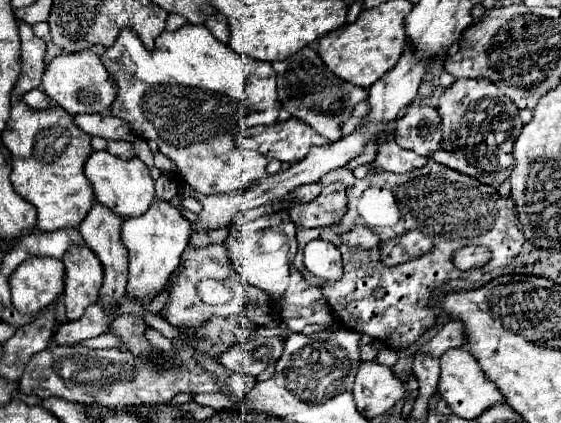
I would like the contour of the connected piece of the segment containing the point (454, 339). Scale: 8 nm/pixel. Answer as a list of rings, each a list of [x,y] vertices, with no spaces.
[[[453,320],[449,324],[443,326],[443,330],[433,338],[429,340],[425,346],[421,346],[421,350],[417,354],[431,354],[431,356],[443,356],[449,348],[459,348],[459,346],[465,346],[465,332],[463,332],[463,326]]]

